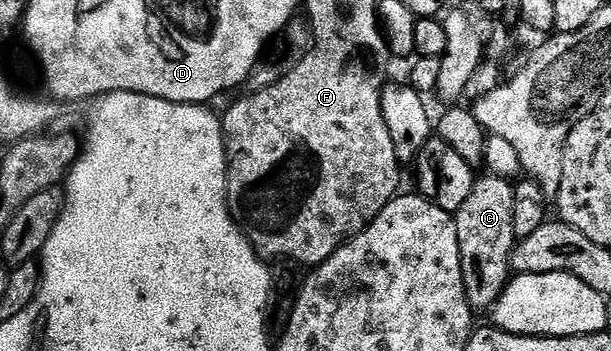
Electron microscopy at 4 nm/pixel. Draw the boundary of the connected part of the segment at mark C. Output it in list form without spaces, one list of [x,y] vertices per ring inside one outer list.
[[[483,174],[476,179],[469,198],[454,212],[457,242],[461,250],[461,270],[469,306],[476,312],[486,313],[512,279],[511,255],[517,243],[513,230],[513,194],[515,184],[510,180]]]

